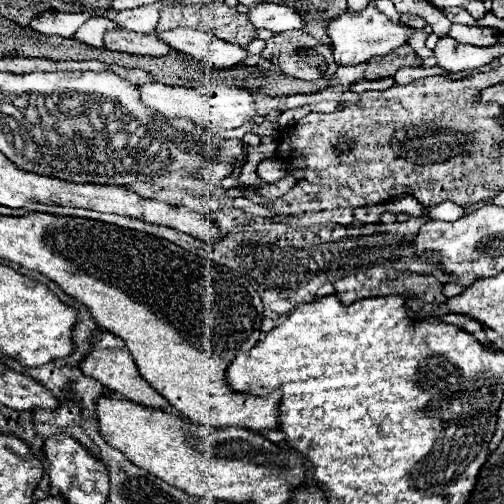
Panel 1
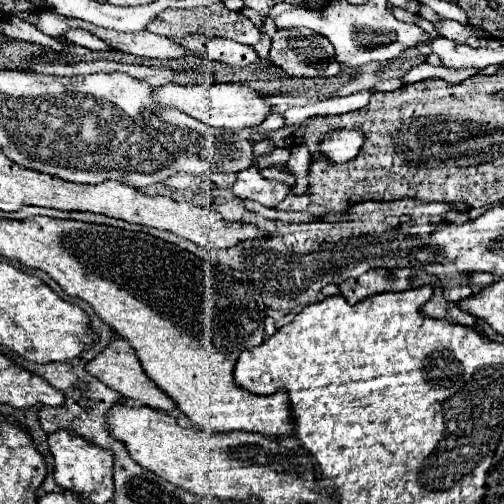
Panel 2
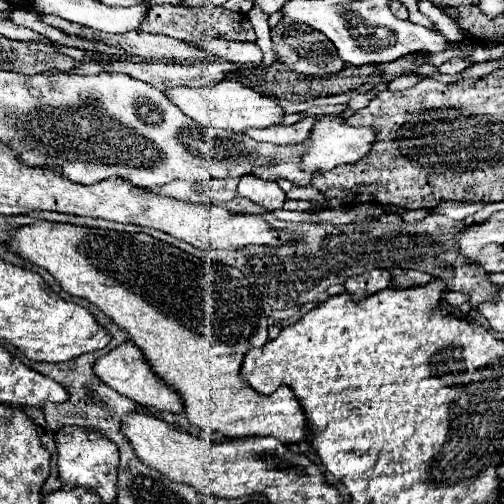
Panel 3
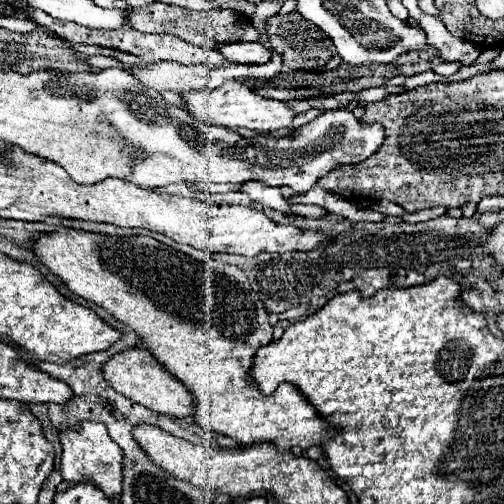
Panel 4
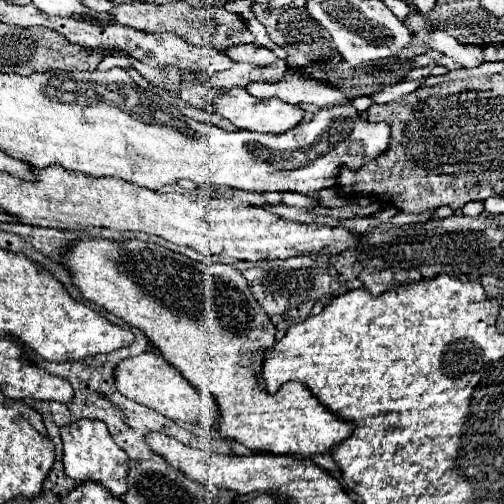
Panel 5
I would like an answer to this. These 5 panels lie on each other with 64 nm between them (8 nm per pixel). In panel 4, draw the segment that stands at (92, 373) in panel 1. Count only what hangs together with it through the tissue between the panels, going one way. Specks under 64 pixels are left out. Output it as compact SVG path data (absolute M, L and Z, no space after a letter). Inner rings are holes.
M142 346L126 348L126 350L114 354L110 360L106 360L102 370L104 370L102 376L106 378L106 382L116 392L130 398L132 402L138 402L138 404L142 404L142 406L146 406L154 412L168 414L172 418L192 416L192 396L190 396L190 392L174 376L170 376L158 364L158 360L152 354L148 354L146 348L142 348Z

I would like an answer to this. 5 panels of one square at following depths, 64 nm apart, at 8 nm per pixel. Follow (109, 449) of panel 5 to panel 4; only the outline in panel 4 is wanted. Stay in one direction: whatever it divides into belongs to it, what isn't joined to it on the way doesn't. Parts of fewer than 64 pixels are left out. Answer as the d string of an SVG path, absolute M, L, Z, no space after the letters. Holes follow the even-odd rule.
M80 422L72 428L60 430L62 444L62 466L60 472L66 482L94 484L104 492L106 498L114 498L122 492L122 450L108 436L106 426L98 422Z

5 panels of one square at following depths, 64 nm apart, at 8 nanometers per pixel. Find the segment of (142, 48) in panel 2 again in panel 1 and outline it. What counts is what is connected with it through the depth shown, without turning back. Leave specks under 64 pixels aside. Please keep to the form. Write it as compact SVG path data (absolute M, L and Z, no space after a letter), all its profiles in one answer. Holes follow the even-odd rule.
M116 30L104 36L104 48L126 52L126 54L140 54L140 56L166 56L170 52L168 44L154 38L154 34L138 34L130 30Z

